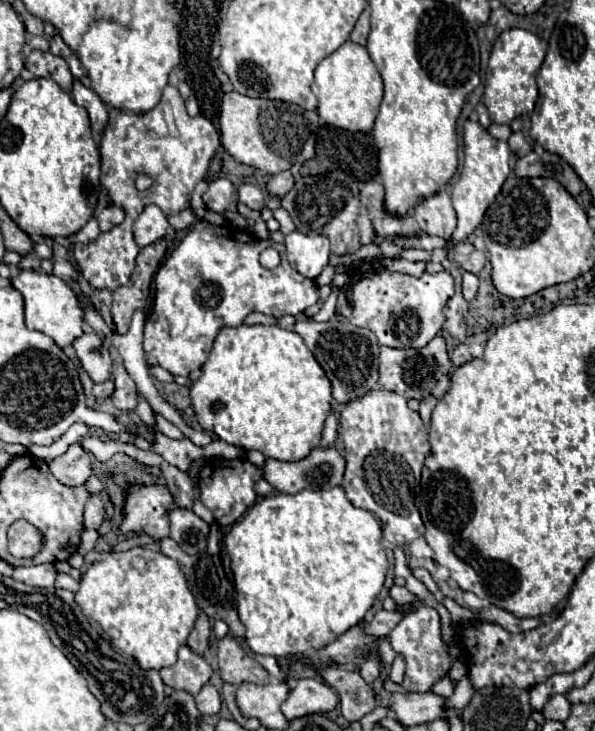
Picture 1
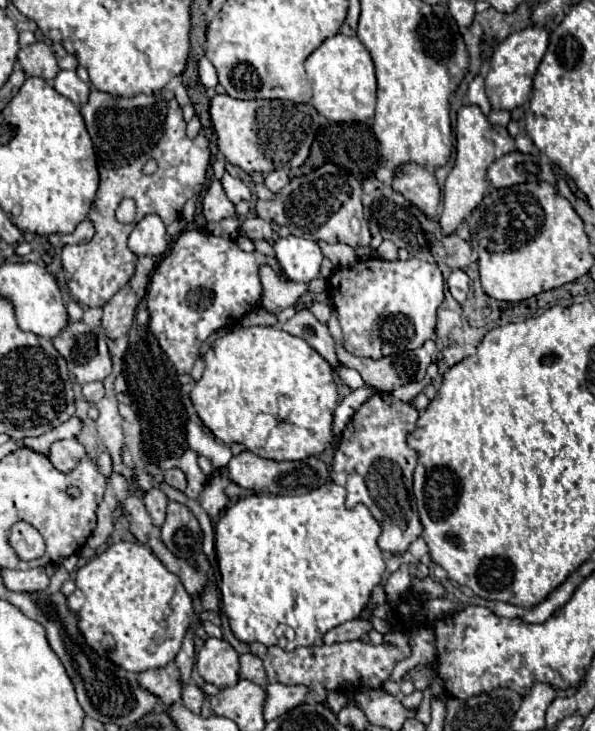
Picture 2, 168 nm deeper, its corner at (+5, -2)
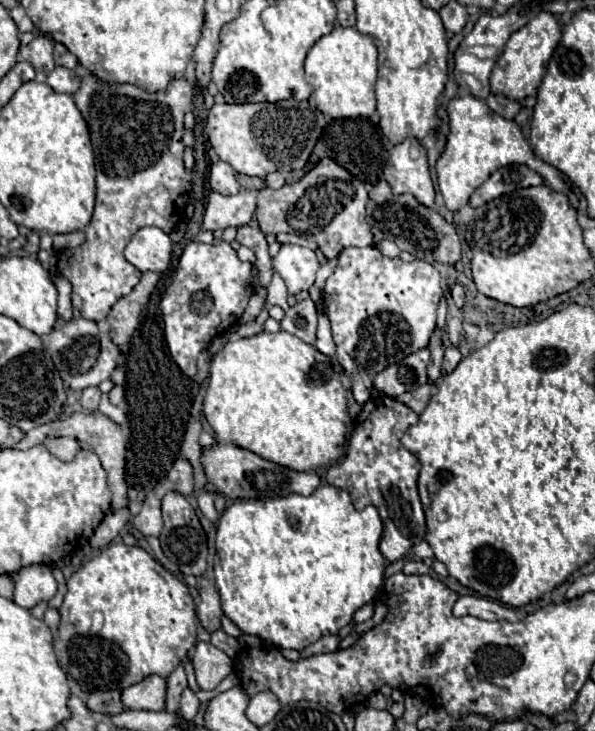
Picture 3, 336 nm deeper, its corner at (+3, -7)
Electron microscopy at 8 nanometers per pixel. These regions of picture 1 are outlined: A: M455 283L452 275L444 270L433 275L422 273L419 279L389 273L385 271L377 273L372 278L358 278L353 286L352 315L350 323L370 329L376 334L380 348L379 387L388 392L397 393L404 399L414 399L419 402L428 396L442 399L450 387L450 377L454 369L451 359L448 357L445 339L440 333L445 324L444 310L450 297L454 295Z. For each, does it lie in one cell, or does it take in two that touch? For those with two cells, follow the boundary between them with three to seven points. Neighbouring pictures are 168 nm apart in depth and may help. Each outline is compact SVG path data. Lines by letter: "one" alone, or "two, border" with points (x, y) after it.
A: two, border (439, 333), (424, 346), (420, 347), (381, 346)

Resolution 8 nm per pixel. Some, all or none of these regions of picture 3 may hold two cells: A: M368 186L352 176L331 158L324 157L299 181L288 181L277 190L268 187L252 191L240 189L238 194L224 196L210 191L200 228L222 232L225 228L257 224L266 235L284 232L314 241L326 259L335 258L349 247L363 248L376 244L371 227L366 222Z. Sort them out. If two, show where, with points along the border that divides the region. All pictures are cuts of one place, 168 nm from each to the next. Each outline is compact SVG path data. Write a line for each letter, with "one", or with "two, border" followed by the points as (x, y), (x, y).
A: two, border (257, 192), (255, 194), (256, 204), (253, 212), (254, 221)

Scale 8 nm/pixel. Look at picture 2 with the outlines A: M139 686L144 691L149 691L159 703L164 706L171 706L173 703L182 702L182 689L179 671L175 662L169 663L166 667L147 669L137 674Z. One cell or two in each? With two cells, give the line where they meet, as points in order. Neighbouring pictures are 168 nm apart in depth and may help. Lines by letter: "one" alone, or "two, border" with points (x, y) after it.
A: one

